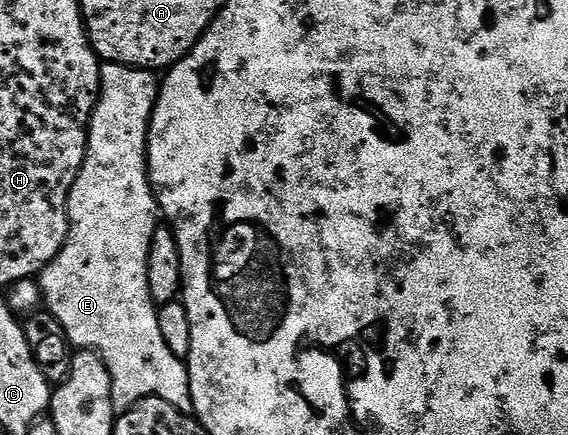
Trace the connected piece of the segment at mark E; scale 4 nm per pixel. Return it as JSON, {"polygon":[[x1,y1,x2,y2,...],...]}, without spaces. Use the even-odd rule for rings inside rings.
{"polygon":[[103,63,99,72,101,73,99,101,95,104,95,112,91,115,91,124,87,130,85,161,81,165,81,173,77,173,77,181,73,181,73,189,69,193,69,201,67,202,67,220,69,221,67,240,61,249,61,253,57,253,57,257,53,257,50,265,44,271,39,272,37,276,39,292,43,295,46,310,50,311,51,316,59,322,61,329,65,329,65,337,69,337,72,348,80,351,96,351,105,361,111,378,111,396,116,412,125,412,137,401,148,399,151,395,169,401,177,409,190,412,192,410,191,390,189,389,191,378,187,376,187,365,184,360,178,359,173,353,169,353,169,345,165,345,165,337,161,337,161,325,157,325,159,313,157,305,151,300,149,277,147,276,149,245,157,226,157,220,155,220,155,215,157,219,155,188,151,185,151,176,147,170,147,130,151,128,151,114,155,112,155,103,159,100,161,83,156,72,142,71,140,67,126,67,120,63]]}

